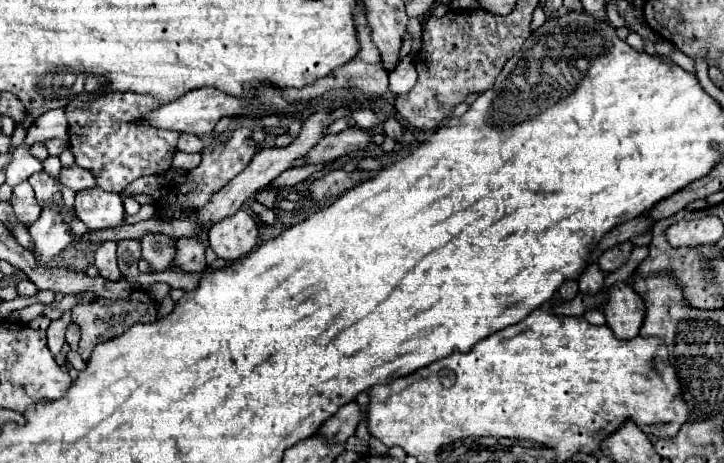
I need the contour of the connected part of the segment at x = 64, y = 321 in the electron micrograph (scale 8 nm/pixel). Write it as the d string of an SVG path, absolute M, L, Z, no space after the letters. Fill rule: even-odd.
M64 312L64 316L60 320L54 320L50 326L48 326L48 348L50 352L56 356L60 354L62 346L64 346L64 332L66 332L66 326L70 324L70 312Z

